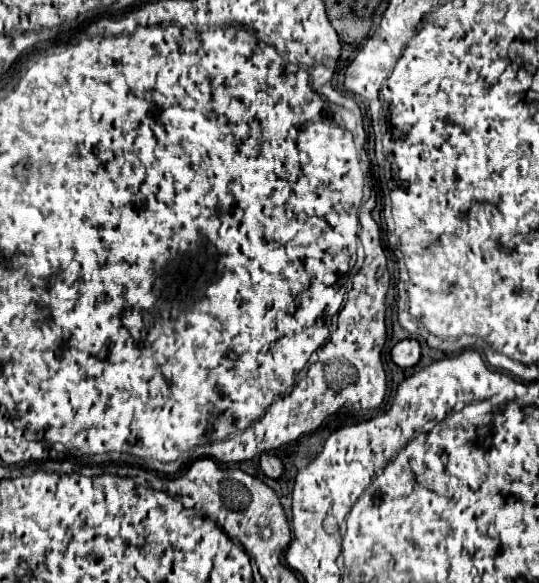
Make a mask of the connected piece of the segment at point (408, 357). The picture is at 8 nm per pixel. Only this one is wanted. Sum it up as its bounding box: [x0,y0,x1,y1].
[390,339,422,369]

